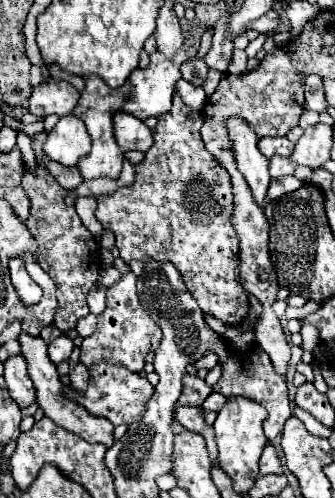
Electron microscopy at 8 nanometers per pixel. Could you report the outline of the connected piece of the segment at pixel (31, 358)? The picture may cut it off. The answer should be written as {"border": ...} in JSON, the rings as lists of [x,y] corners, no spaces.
{"border":[[[19,336],[19,342],[21,342],[21,354],[25,356],[27,366],[29,366],[29,376],[37,390],[37,404],[45,412],[45,416],[51,418],[57,426],[61,426],[69,432],[75,432],[77,436],[81,436],[87,442],[103,442],[103,444],[111,446],[115,442],[113,440],[115,426],[111,422],[107,422],[107,418],[97,418],[97,416],[89,414],[81,404],[73,402],[65,394],[65,386],[59,380],[57,368],[55,368],[55,364],[51,364],[51,360],[47,356],[47,344],[41,338],[31,338],[31,336]]]}

